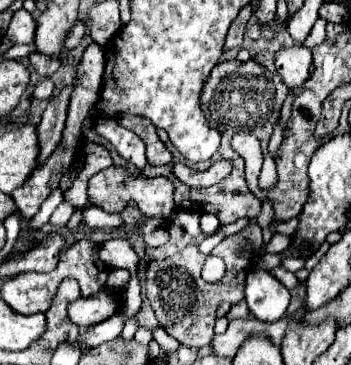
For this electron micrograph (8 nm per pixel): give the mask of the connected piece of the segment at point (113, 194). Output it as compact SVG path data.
M109 166L105 170L101 170L99 174L95 174L93 178L89 178L89 200L95 202L97 206L101 206L105 212L119 212L125 208L125 204L129 200L133 200L143 216L151 216L151 218L173 218L175 216L175 204L173 204L173 194L175 194L175 186L169 178L165 176L157 176L157 178L127 178L123 168L115 168Z

